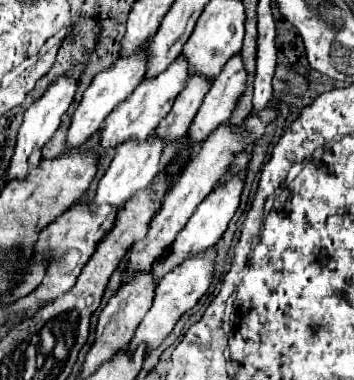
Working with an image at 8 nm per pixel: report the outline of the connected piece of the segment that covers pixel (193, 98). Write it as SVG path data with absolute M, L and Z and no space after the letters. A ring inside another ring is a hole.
M193 74L189 78L189 84L185 86L185 90L177 96L171 112L157 126L155 136L163 138L165 142L183 138L189 130L189 124L193 122L193 116L197 114L197 110L201 106L201 100L205 98L205 94L211 88L211 82L213 82L211 76Z

